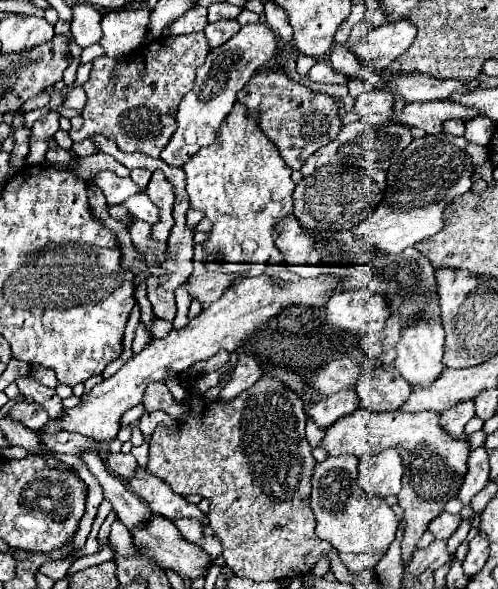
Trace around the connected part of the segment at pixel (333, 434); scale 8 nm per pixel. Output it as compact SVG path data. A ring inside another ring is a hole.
M363 408L355 410L349 416L339 418L335 424L323 430L325 436L319 444L327 454L353 454L363 456L369 452L381 452L387 446L393 446L403 452L405 460L405 482L401 492L397 494L399 506L405 510L405 532L401 540L401 558L403 566L409 564L413 552L417 550L417 542L427 530L429 520L433 520L439 512L443 512L443 506L451 496L459 492L459 486L463 482L463 476L467 472L465 460L471 452L467 442L451 440L447 432L439 428L439 414L437 412L367 412Z

